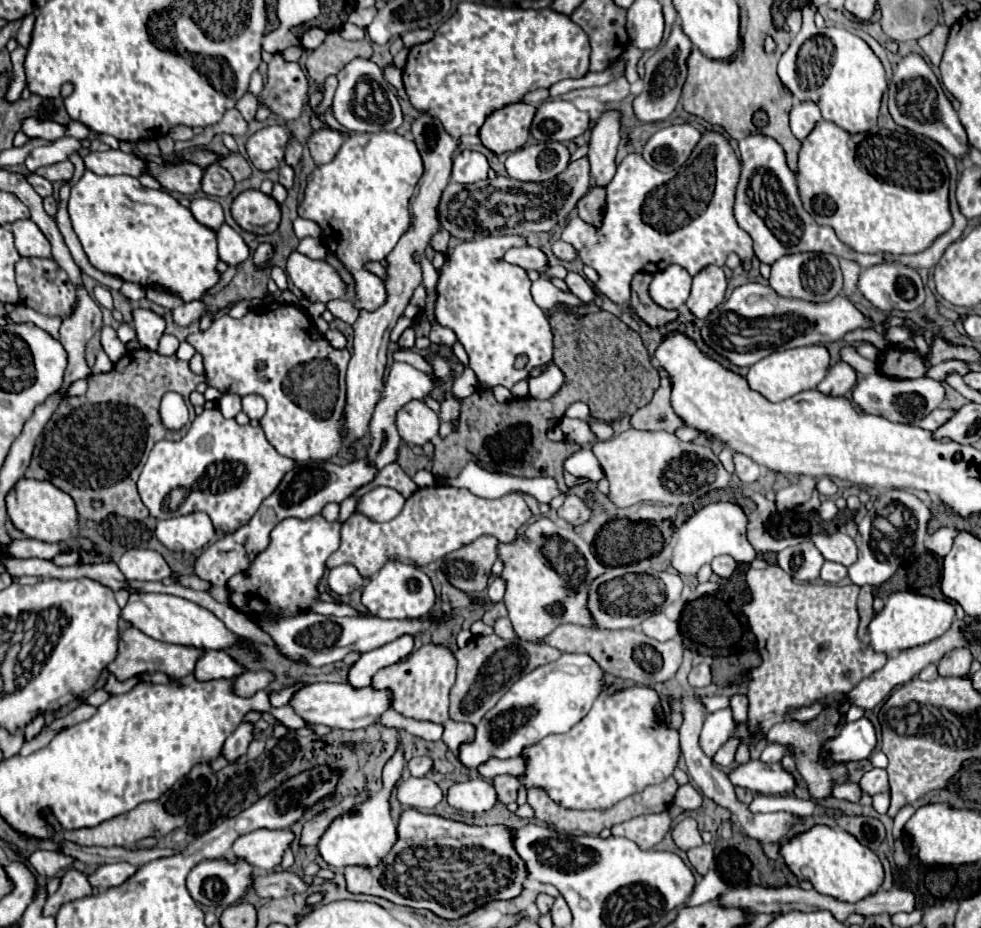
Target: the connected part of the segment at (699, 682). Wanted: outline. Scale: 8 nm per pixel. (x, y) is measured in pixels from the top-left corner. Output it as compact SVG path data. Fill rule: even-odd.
M707 664L695 666L691 670L691 674L689 674L689 684L693 688L705 688L705 686L709 686L711 684L711 670L709 670L709 666Z

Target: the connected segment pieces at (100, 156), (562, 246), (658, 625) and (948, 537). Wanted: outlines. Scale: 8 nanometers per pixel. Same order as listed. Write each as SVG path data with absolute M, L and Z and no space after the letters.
M107 150L107 152L91 152L85 158L85 166L95 174L127 174L139 178L147 174L147 160L137 158L133 154L125 154L121 150Z
M555 242L553 252L561 260L573 260L575 258L575 248L571 244L565 244L565 242Z
M651 614L643 624L641 624L641 632L647 634L649 638L655 638L659 642L671 640L679 634L677 622L671 622L665 614Z
M939 528L935 534L931 534L925 540L925 548L937 556L945 556L951 550L955 534L957 534L957 530L953 530L953 528Z

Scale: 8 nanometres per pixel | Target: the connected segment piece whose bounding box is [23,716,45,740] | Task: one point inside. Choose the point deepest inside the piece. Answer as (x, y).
(33, 728)

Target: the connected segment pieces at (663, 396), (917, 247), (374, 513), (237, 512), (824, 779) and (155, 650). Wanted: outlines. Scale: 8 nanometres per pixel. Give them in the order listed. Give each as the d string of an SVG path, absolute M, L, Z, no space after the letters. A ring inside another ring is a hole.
M661 382L651 402L631 416L631 426L637 430L665 430L665 432L675 432L677 428L683 428L681 418L675 416L669 404L669 394L671 384Z
M821 120L811 134L801 142L797 188L803 198L807 214L823 226L831 226L837 238L865 254L915 254L931 246L931 242L951 228L949 212L949 172L943 158L931 146L907 132L877 132L877 134L849 134L837 124Z
M375 486L371 492L363 494L357 500L355 512L375 522L387 522L387 520L393 520L403 510L403 506L405 506L405 498L397 490Z
M213 408L203 410L179 442L163 440L153 446L137 488L153 518L177 518L201 510L211 516L217 530L229 534L251 520L259 504L279 486L281 478L293 466L293 460L281 456L267 442L261 428L249 424L239 426L235 420L225 420L219 408ZM175 490L183 490L185 494L179 504L171 498Z
M829 706L811 724L803 726L799 722L781 722L781 724L775 724L769 730L769 742L771 744L783 744L783 746L791 748L791 756L795 760L795 766L797 766L801 778L805 780L809 796L813 800L829 798L835 784L845 784L849 780L849 770L847 770L845 764L831 764L831 766L827 766L827 764L823 764L823 758L821 758L823 744L827 744L827 740L831 740L831 736L837 734L837 724L841 724L841 714L835 710L835 706Z
M127 628L119 636L119 656L109 664L109 670L119 682L139 674L153 674L153 672L163 672L173 680L181 680L193 672L195 662L199 660L199 656L203 656L203 652L205 652L203 648L183 648L181 644L163 644L159 640L151 640L137 628Z

